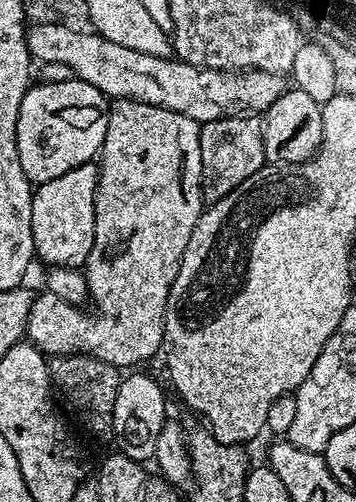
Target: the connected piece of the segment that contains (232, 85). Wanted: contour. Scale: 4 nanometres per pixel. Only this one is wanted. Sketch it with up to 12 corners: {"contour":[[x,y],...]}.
{"contour":[[55,22],[36,63],[69,64],[108,99],[197,123],[262,115],[289,88],[264,70],[209,70]]}

